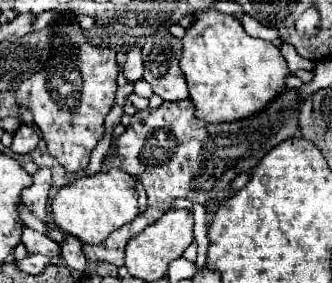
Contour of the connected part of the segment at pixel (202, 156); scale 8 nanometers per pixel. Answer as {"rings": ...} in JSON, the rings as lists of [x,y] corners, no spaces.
{"rings":[[[283,88],[261,112],[235,120],[229,124],[217,126],[201,122],[193,114],[193,102],[163,102],[159,108],[143,110],[133,116],[127,130],[117,138],[117,156],[109,162],[103,162],[101,170],[121,168],[131,176],[137,176],[147,190],[149,206],[137,220],[115,230],[99,246],[83,246],[83,252],[89,260],[105,260],[115,266],[123,266],[127,238],[145,230],[161,218],[167,208],[171,208],[173,198],[189,198],[191,202],[205,204],[209,200],[229,198],[229,182],[243,174],[251,172],[257,162],[279,142],[293,138],[299,132],[299,106],[301,94],[297,88]]]}

